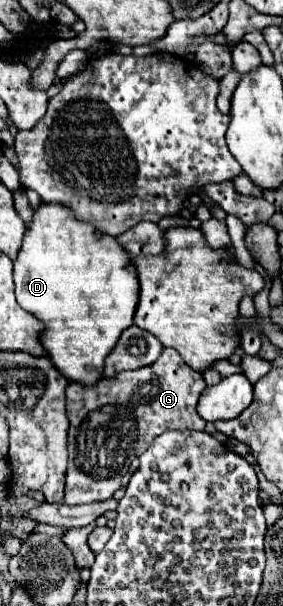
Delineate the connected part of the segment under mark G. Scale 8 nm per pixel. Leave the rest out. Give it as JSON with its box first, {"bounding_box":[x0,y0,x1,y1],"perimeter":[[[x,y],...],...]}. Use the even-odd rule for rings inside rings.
{"bounding_box":[64,348,206,504],"perimeter":[[[164,348],[160,358],[152,364],[152,366],[144,366],[140,370],[130,370],[130,372],[120,372],[116,374],[114,378],[104,378],[100,382],[96,382],[94,386],[82,386],[78,382],[70,382],[68,388],[66,388],[66,416],[70,420],[70,428],[68,428],[68,472],[66,472],[66,488],[64,488],[64,504],[88,504],[88,502],[96,502],[96,500],[108,500],[114,496],[114,492],[122,486],[126,486],[132,478],[132,474],[136,472],[136,468],[140,468],[140,462],[138,462],[138,456],[144,454],[150,446],[150,442],[160,436],[162,432],[166,430],[204,430],[206,422],[198,416],[196,412],[196,404],[198,404],[198,398],[202,394],[202,390],[206,388],[206,382],[204,382],[204,376],[196,370],[192,370],[190,366],[184,364],[184,360],[180,358],[180,354],[172,348]]]}

